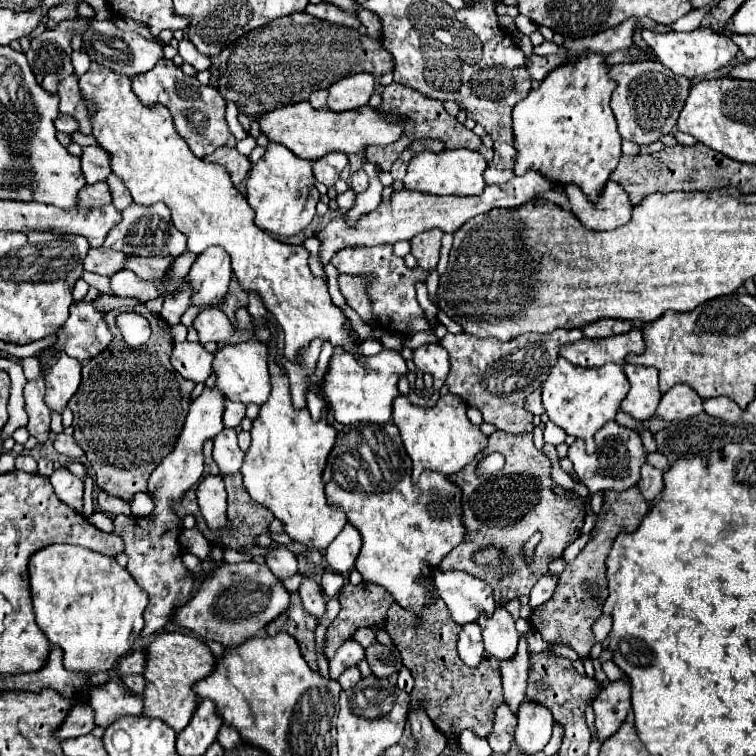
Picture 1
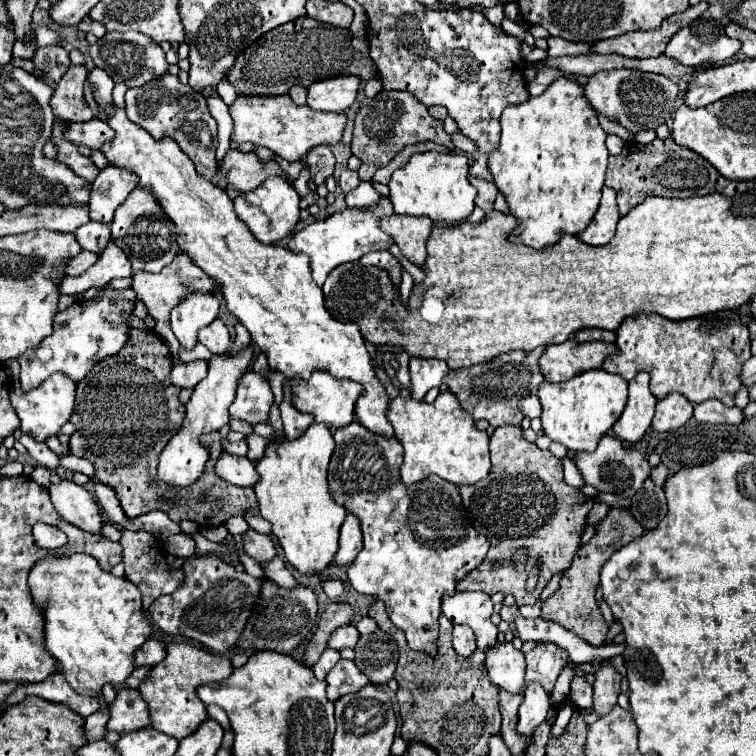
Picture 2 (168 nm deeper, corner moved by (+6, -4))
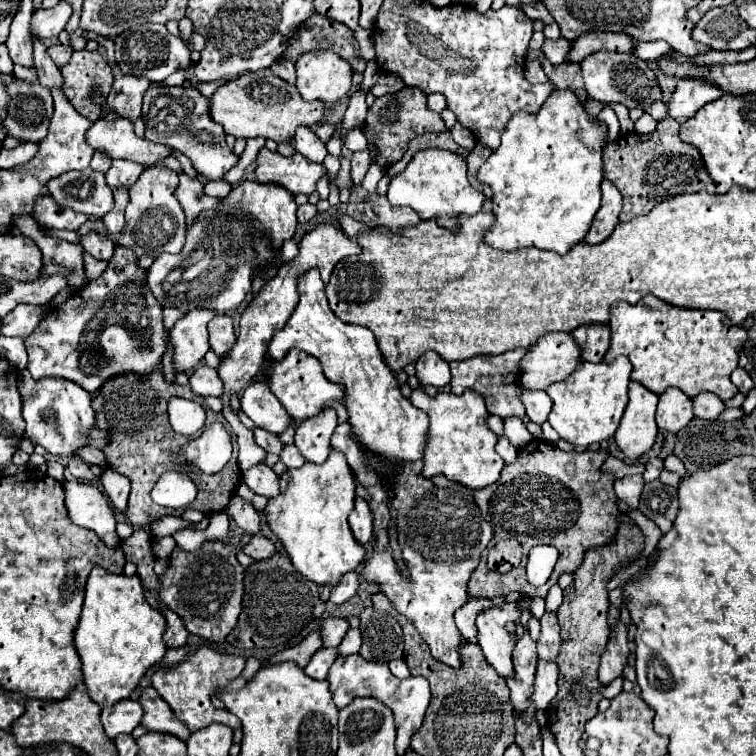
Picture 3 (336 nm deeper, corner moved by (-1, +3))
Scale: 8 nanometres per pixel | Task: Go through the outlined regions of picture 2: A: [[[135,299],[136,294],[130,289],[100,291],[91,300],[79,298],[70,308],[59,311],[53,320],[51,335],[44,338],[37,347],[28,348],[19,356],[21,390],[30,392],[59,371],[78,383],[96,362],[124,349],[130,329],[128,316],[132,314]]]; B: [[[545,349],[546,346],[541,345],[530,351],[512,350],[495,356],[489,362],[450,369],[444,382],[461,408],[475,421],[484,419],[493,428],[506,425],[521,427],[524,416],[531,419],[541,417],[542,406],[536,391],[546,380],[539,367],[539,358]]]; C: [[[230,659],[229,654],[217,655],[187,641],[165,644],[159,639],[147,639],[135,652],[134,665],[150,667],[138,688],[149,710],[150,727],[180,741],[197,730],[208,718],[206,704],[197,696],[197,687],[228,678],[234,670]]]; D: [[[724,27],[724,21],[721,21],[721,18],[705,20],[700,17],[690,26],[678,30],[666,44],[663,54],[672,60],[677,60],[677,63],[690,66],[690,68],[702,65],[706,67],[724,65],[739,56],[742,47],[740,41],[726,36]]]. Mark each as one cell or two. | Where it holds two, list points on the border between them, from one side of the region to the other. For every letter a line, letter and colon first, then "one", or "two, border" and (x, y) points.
A: one
B: two, border (535, 393), (527, 394), (517, 404), (524, 415)
C: two, border (164, 643), (164, 657), (150, 667)
D: one

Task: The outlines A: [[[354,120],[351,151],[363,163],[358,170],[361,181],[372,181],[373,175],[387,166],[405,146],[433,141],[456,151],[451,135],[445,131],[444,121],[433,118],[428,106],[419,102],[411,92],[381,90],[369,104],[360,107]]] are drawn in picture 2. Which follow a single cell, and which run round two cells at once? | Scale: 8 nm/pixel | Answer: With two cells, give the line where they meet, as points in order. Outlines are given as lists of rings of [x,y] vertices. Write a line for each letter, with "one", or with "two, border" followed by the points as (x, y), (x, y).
A: one

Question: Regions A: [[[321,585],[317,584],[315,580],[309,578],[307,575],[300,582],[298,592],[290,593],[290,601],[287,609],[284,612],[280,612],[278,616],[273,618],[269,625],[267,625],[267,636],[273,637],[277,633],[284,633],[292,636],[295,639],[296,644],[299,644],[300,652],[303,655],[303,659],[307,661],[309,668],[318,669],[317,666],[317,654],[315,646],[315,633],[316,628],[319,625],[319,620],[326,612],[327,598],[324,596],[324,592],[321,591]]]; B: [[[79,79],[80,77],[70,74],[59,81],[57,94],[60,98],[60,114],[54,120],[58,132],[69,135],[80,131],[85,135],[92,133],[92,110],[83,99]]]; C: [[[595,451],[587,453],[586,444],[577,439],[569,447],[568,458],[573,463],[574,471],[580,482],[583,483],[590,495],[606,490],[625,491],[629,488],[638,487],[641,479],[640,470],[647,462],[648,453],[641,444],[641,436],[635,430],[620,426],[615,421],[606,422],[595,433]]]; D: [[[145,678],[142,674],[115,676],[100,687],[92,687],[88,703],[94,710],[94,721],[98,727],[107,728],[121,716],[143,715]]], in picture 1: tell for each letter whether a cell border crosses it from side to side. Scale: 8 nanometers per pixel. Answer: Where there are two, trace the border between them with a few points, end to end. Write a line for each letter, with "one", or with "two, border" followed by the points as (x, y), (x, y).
A: two, border (298, 592), (302, 605), (319, 619)
B: two, border (60, 113), (72, 115), (78, 121), (80, 130)
C: one
D: two, border (122, 677), (122, 681), (132, 691), (141, 694)

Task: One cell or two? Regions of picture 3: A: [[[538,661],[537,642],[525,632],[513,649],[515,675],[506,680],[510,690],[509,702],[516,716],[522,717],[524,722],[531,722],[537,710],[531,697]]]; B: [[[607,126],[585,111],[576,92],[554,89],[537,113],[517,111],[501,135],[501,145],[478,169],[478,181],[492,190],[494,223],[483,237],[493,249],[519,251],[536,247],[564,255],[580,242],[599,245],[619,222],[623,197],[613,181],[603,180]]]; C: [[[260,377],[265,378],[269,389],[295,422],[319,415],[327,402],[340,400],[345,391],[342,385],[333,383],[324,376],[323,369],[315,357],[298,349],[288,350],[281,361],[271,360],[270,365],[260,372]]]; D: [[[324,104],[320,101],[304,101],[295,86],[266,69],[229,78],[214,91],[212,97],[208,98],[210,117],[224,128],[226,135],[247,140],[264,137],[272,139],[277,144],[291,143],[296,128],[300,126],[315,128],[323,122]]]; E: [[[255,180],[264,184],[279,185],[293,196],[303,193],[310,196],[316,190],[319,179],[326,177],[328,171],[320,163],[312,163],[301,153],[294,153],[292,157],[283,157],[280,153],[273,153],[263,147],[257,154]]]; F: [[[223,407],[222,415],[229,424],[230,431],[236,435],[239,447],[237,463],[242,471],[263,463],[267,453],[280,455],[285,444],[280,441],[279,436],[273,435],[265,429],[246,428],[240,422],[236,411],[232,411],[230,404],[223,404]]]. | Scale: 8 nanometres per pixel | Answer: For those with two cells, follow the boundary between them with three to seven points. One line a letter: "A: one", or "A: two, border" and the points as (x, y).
A: one
B: two, border (602, 179), (599, 207), (583, 238), (584, 241)
C: one
D: one
E: one
F: two, border (253, 430), (255, 442), (267, 452)

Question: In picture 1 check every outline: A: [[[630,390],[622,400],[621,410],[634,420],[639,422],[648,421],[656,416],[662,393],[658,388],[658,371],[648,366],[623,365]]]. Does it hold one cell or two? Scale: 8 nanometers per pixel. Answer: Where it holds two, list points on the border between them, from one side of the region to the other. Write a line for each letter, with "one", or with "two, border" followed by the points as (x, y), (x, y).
A: one

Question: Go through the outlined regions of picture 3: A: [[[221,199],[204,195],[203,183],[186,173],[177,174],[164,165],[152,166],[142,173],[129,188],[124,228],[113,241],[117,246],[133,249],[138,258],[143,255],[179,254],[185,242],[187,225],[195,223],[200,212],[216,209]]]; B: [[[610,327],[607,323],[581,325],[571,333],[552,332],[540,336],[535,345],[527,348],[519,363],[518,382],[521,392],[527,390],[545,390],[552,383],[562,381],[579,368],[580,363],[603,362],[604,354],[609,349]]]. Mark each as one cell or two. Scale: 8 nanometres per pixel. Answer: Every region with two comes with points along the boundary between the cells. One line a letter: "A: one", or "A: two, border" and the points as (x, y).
A: two, border (179, 175), (174, 193), (179, 200), (187, 224)
B: two, border (572, 334), (571, 336), (579, 347), (579, 358), (582, 362)

